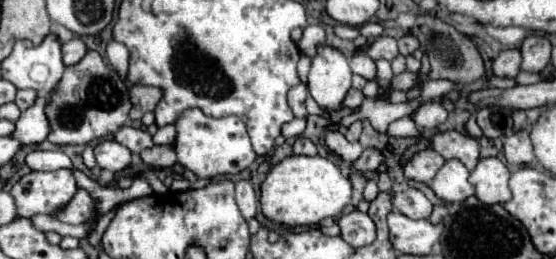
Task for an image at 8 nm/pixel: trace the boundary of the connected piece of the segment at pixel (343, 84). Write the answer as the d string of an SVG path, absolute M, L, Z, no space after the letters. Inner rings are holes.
M319 44L317 54L311 58L307 88L321 108L336 111L341 108L341 102L351 88L351 76L351 68L343 52L333 46Z

